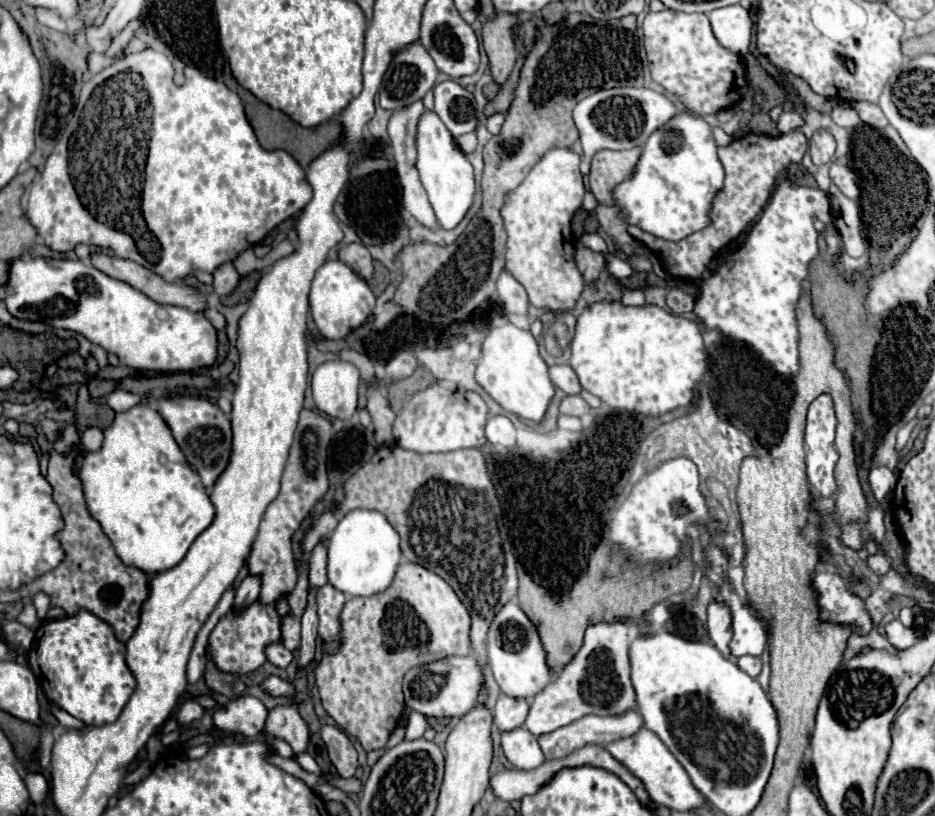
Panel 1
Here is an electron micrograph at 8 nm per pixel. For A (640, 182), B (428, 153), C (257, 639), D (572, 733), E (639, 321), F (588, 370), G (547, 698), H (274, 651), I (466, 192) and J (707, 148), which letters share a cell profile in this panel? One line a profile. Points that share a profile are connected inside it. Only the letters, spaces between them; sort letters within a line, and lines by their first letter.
A J
B I
C
D
E F
G
H

